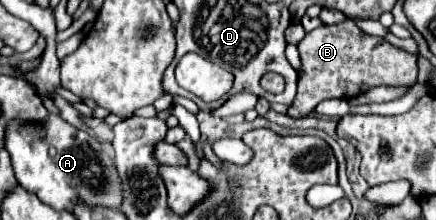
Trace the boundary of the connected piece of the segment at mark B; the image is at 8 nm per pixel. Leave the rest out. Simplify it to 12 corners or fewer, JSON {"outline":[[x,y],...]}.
{"outline":[[350,19],[298,43],[302,117],[332,97],[414,85],[418,57]]}

